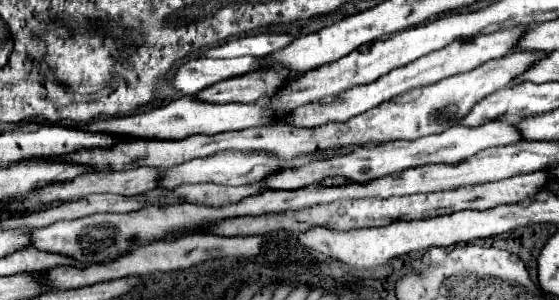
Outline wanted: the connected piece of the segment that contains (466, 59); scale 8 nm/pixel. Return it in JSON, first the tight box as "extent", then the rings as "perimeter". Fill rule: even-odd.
{"extent":[284,27,524,127],"perimeter":[[[510,27],[506,31],[496,31],[494,35],[478,35],[478,39],[468,39],[466,43],[450,43],[450,47],[444,47],[442,51],[434,51],[434,53],[422,57],[422,59],[416,59],[414,63],[408,63],[406,67],[400,67],[398,71],[390,71],[388,75],[384,75],[382,79],[376,79],[374,83],[368,83],[368,85],[362,85],[362,87],[352,87],[350,91],[344,91],[334,101],[326,103],[326,107],[318,107],[318,101],[302,105],[302,107],[294,109],[294,115],[290,115],[290,119],[284,119],[284,123],[316,127],[318,123],[346,121],[346,119],[350,119],[354,115],[360,115],[360,113],[396,97],[396,95],[402,95],[402,93],[410,91],[410,89],[438,83],[446,77],[472,71],[474,67],[478,67],[480,63],[486,63],[490,59],[504,57],[506,51],[510,51],[510,43],[514,43],[514,39],[518,39],[518,35],[522,35],[522,31],[524,31],[524,27]]]}

